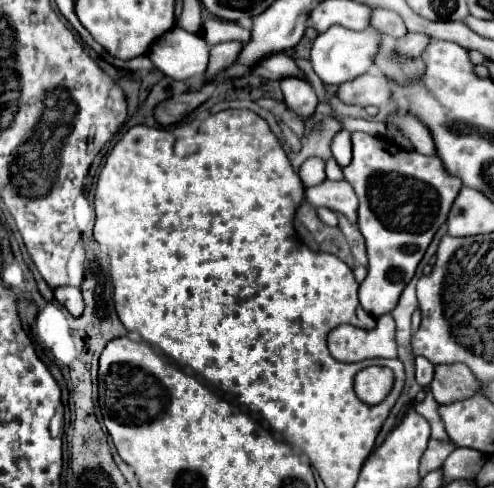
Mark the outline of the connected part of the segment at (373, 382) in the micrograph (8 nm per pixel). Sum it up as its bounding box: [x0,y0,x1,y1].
[354,368,390,404]

